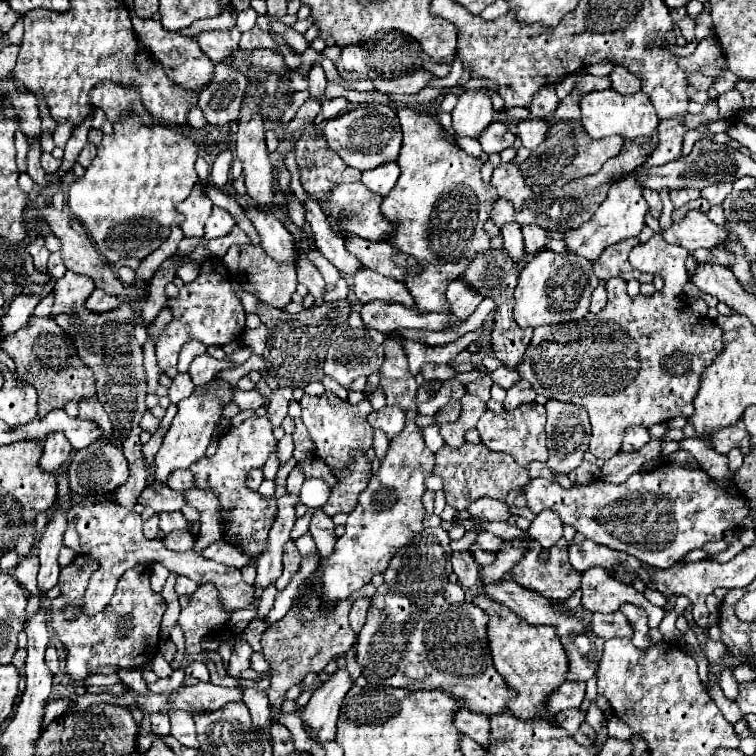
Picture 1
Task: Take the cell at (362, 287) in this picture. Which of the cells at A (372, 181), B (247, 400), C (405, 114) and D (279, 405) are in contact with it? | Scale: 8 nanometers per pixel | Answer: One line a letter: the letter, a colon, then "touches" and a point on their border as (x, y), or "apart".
A: apart
B: apart
C: touches (409, 293)
D: apart

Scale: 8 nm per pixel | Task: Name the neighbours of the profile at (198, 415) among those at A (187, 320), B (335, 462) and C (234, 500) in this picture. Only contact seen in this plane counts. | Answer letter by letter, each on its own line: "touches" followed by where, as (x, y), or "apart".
A: apart
B: apart
C: touches (195, 460)

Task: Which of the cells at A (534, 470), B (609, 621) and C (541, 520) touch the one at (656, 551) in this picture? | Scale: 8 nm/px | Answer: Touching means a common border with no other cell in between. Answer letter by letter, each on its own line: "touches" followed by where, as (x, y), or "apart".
A: touches (544, 478)
B: apart
C: touches (552, 512)

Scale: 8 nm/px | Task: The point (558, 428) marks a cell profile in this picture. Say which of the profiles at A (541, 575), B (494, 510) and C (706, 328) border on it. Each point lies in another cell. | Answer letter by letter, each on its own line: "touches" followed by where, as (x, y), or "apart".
A: apart
B: apart
C: touches (585, 411)

